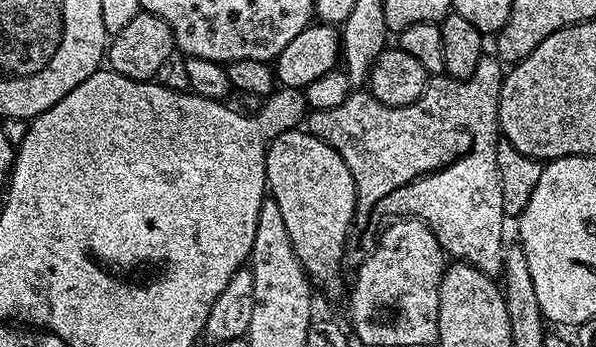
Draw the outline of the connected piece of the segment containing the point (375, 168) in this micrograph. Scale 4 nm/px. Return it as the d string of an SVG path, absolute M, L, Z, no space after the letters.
M485 56L481 58L478 68L474 68L474 72L468 78L450 78L447 76L432 76L428 79L428 86L422 92L422 96L418 96L418 100L414 100L414 104L406 104L405 106L387 106L377 100L370 92L364 94L352 94L349 98L341 100L337 106L328 106L325 110L316 110L312 115L307 115L308 123L306 129L308 133L313 134L315 138L321 138L326 144L330 144L330 148L334 148L334 152L338 152L338 156L342 156L342 160L346 160L346 168L350 168L350 176L354 176L354 188L356 189L356 211L352 217L352 228L348 235L348 245L345 249L342 259L343 265L351 268L359 268L368 257L370 250L364 241L367 240L368 225L381 229L384 224L382 216L390 219L414 218L422 220L434 234L438 240L439 246L443 248L445 255L449 259L457 262L468 262L474 268L478 268L486 276L496 278L504 273L504 251L505 243L500 243L499 232L506 225L506 219L502 212L502 182L498 173L497 164L497 144L500 141L500 86L504 83L505 67L499 58L495 56Z

